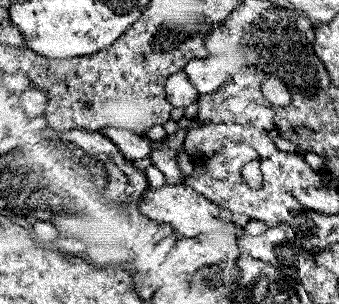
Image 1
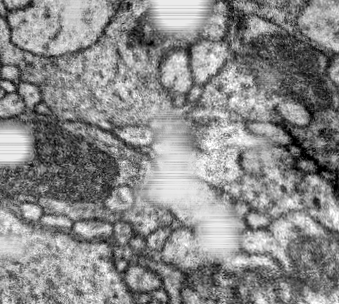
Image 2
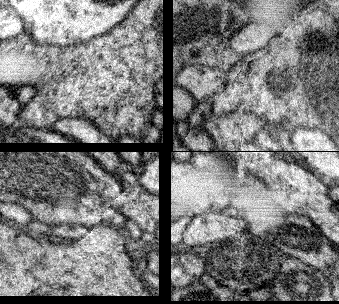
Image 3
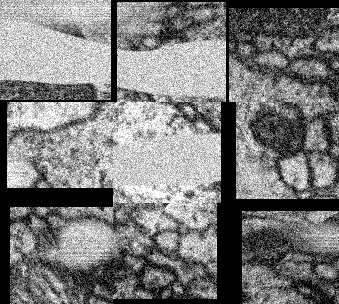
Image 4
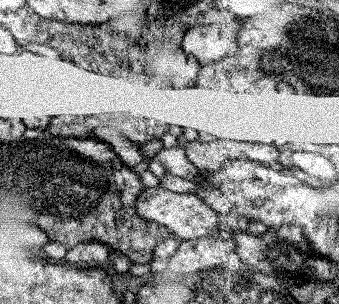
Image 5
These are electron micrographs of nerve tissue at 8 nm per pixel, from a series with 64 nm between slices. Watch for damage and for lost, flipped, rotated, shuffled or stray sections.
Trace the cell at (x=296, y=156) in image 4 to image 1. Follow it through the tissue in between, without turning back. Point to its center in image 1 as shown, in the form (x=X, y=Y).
(x=180, y=93)

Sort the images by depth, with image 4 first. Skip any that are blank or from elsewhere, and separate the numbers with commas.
4, 2, 1, 5, 3

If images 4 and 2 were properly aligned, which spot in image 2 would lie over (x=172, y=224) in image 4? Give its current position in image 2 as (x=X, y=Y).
(x=167, y=218)

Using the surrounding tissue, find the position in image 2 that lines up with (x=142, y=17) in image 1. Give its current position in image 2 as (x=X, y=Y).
(x=131, y=7)

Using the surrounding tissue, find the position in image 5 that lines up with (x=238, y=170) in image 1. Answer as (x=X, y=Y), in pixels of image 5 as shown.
(x=237, y=175)

